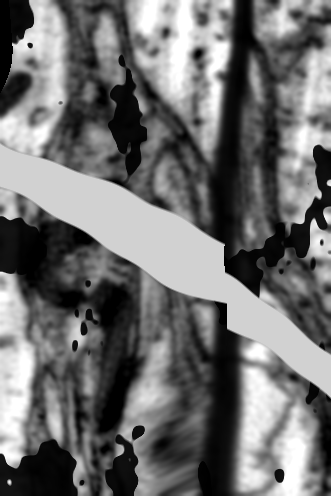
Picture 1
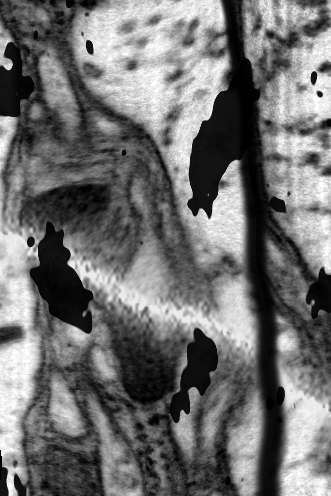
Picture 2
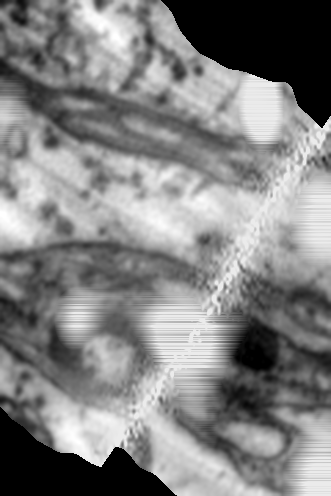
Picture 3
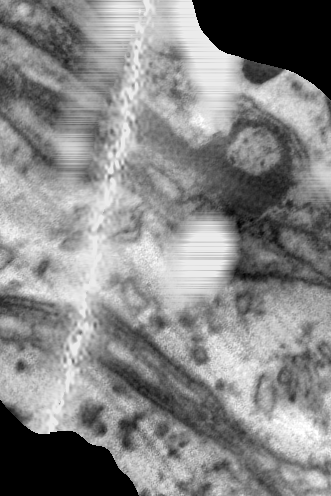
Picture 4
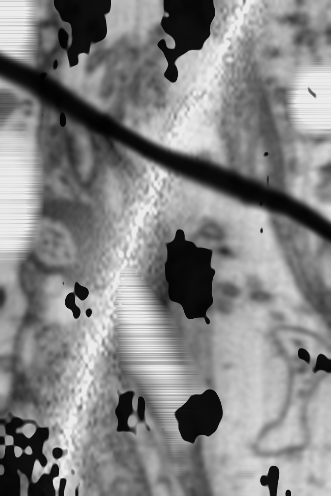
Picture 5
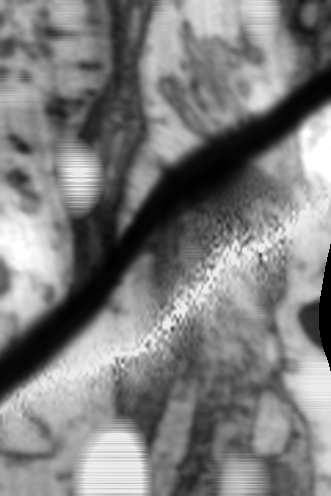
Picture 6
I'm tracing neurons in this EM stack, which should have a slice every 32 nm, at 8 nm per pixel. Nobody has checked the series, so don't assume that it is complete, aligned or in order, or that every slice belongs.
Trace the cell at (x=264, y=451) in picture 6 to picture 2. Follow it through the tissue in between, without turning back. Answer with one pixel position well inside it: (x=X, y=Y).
(x=68, y=418)

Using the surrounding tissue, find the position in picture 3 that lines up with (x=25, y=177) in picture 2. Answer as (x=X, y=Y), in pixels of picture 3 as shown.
(x=27, y=340)

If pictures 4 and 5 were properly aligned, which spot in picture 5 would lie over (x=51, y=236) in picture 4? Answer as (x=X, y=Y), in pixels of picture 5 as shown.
(x=233, y=310)

